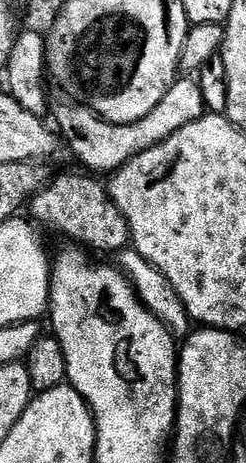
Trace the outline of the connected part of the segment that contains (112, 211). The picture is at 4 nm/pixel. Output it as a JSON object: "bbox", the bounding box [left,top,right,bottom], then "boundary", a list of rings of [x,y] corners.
{"bbox":[34,175,128,251],"boundary":[[[62,175],[34,192],[34,215],[46,227],[75,239],[83,248],[95,247],[98,251],[114,251],[128,239],[126,218],[118,211],[114,200],[98,183],[82,175]]]}

